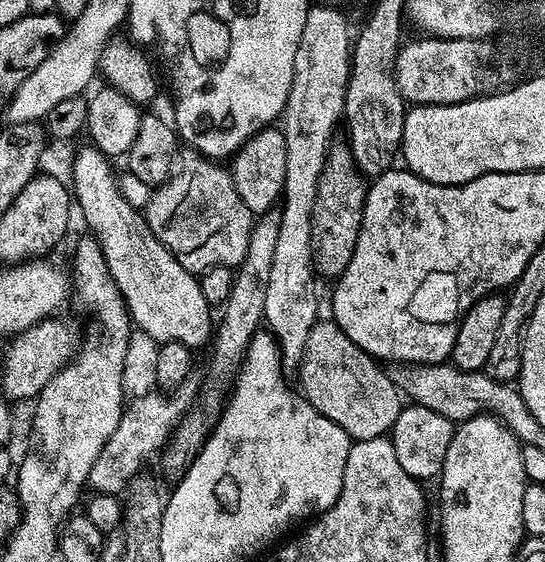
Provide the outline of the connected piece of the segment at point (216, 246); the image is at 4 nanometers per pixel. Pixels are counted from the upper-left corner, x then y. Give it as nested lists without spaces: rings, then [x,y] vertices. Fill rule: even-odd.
[[[183,151],[169,178],[151,191],[150,201],[144,209],[152,234],[168,246],[180,266],[195,274],[221,264],[234,268],[248,254],[256,216],[244,206],[244,198],[236,194],[234,179],[222,166],[200,152]]]

